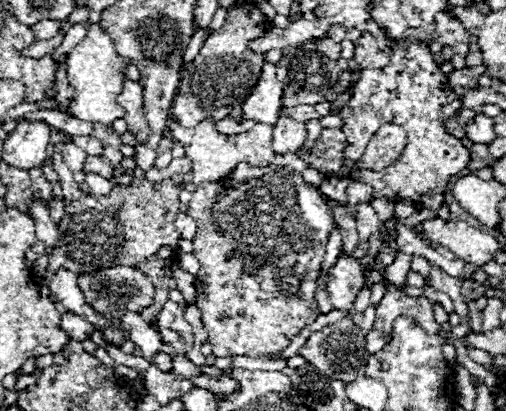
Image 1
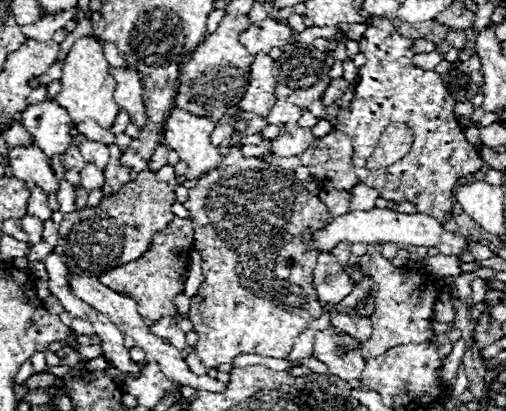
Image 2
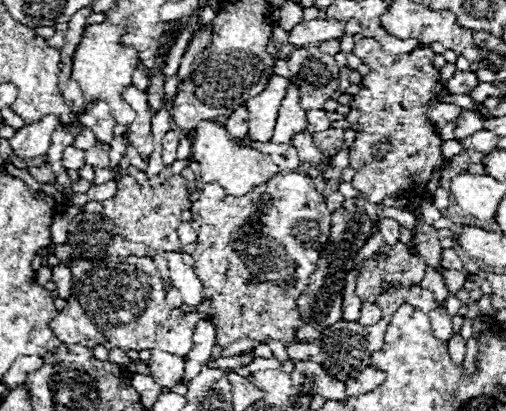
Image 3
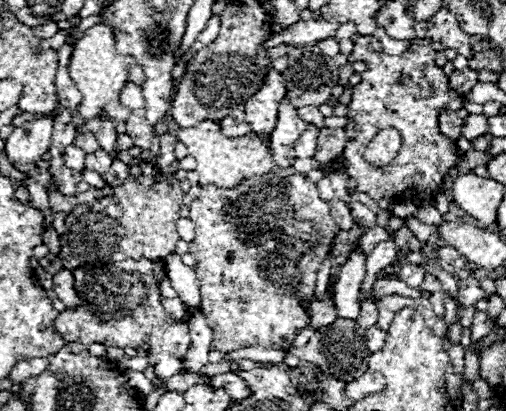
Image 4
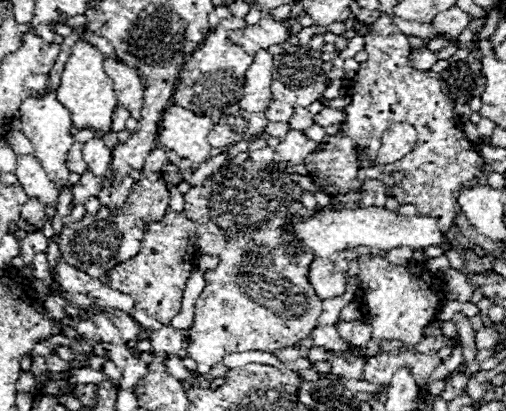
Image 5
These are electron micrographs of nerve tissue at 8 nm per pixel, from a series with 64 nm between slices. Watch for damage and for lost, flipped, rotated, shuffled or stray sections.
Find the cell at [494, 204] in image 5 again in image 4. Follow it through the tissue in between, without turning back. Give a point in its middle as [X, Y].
[479, 197]

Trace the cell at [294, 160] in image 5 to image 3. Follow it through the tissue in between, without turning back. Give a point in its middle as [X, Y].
[292, 120]

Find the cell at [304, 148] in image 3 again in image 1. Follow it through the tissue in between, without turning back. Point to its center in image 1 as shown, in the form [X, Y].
[314, 127]

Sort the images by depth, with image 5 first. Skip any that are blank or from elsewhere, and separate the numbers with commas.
5, 2, 1, 4, 3

